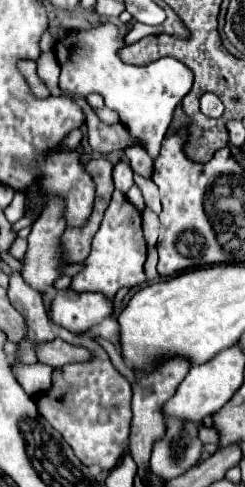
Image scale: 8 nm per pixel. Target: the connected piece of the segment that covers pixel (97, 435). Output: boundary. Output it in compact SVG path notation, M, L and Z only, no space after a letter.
M60 329L60 337L68 343L84 343L84 347L92 347L96 359L92 359L92 363L68 363L68 367L56 367L52 371L50 387L38 393L34 401L40 415L44 415L44 419L64 437L86 467L96 465L102 471L112 471L124 453L124 443L130 435L132 411L128 403L132 399L132 385L116 371L104 347L98 345L96 333L88 331L74 335Z

